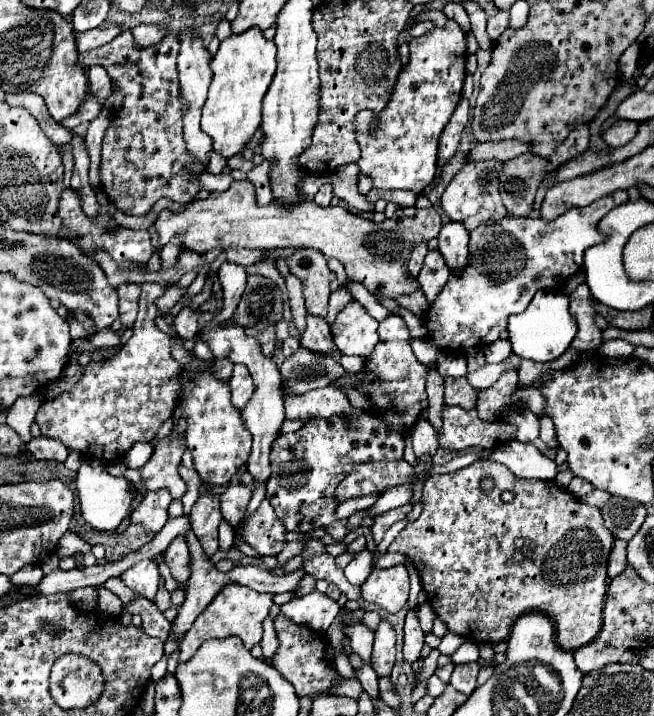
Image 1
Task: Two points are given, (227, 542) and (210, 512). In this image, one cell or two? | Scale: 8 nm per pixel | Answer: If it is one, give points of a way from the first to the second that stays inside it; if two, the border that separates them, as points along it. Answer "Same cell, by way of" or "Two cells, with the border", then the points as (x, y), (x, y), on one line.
Two cells, with the border (219, 548), (218, 528), (223, 518)

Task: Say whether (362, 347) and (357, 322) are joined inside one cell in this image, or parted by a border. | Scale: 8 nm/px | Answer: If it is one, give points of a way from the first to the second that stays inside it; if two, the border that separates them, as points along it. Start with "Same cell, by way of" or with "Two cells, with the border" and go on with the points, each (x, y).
Same cell, by way of (355, 335)

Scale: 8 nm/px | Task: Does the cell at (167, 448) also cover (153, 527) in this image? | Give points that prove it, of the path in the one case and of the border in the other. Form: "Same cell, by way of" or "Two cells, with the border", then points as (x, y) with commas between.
Two cells, with the border (149, 492), (165, 489), (169, 491), (169, 494), (172, 496), (173, 500)

